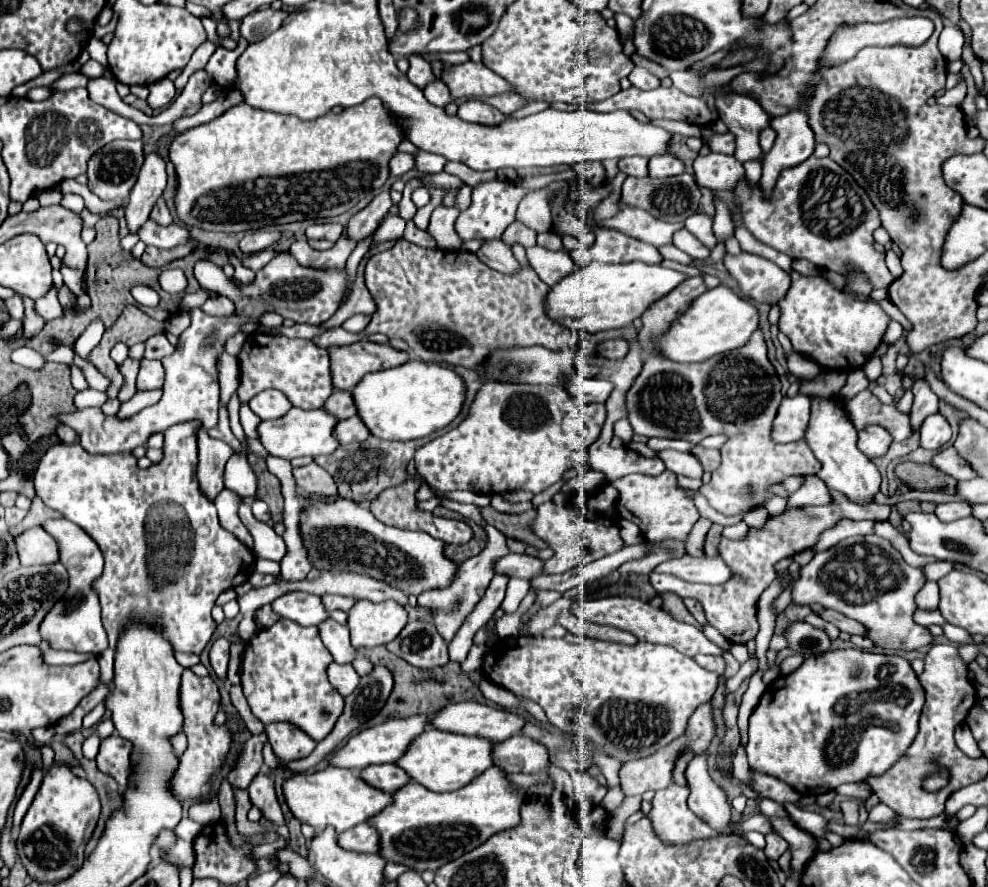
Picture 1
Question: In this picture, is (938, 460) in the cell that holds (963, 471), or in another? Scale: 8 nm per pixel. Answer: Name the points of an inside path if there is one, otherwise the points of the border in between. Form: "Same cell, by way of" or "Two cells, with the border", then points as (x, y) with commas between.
Same cell, by way of (951, 467)

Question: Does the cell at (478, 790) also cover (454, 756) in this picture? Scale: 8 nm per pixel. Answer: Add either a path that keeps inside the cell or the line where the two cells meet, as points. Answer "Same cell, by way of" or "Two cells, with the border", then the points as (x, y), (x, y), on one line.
Two cells, with the border (429, 789), (435, 793), (456, 791), (470, 784), (472, 780), (482, 776), (487, 769), (494, 766)

